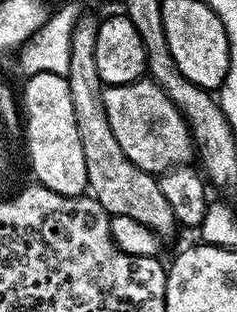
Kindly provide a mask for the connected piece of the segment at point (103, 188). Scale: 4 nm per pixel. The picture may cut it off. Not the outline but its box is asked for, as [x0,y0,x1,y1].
[66,16,178,239]

